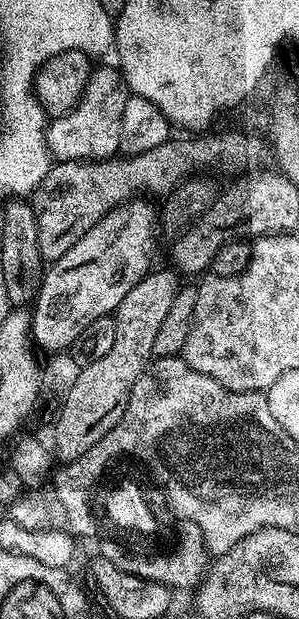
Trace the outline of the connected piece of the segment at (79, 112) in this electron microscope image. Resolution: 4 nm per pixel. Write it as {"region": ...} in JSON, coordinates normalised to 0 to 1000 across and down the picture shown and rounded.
{"region":[[[321,107],[264,168],[231,183],[181,187],[154,200],[157,242],[187,258],[217,263],[375,255],[398,244],[405,189],[418,189],[418,163],[428,152],[425,132],[415,131],[395,107]]]}

